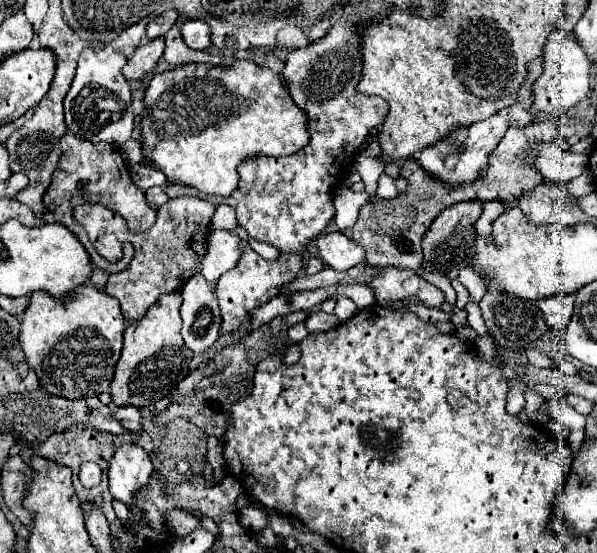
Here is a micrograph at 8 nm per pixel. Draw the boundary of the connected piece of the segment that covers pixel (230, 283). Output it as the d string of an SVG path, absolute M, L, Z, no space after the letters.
M240 241L240 261L236 263L234 269L230 269L228 273L224 273L218 279L216 285L216 297L220 301L220 309L222 309L222 333L232 333L236 331L248 317L248 311L252 311L254 307L260 307L264 303L268 303L272 297L276 297L278 287L290 283L292 279L296 279L296 275L302 269L302 257L300 255L290 255L290 253L280 253L278 259L268 261L264 257L260 257L248 241Z

